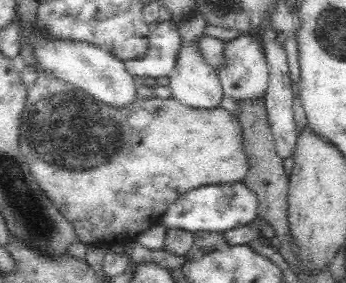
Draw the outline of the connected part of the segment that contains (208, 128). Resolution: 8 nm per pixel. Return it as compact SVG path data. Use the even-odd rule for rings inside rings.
M48 73L46 77L39 75L37 82L28 87L20 137L21 151L34 179L60 213L72 223L76 239L88 246L127 244L135 240L137 234L159 224L169 204L187 191L204 185L243 182L248 170L240 120L219 105L213 109L195 109L172 97L156 97L137 98L128 106L117 108L97 101L85 91ZM135 109L147 109L151 113L151 121L143 129L135 129L129 124L129 115ZM49 163L77 169L79 173L51 169Z

